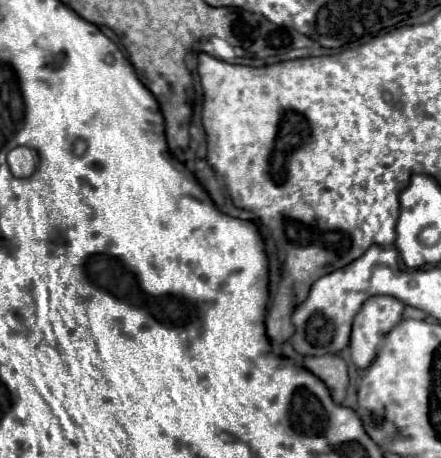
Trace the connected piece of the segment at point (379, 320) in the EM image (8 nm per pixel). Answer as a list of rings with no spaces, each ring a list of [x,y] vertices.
[[[371,296],[361,312],[355,316],[353,322],[353,332],[351,332],[351,360],[357,368],[367,368],[371,364],[371,360],[375,358],[377,346],[381,344],[381,340],[385,338],[385,334],[403,318],[403,302],[399,302],[393,296]]]

